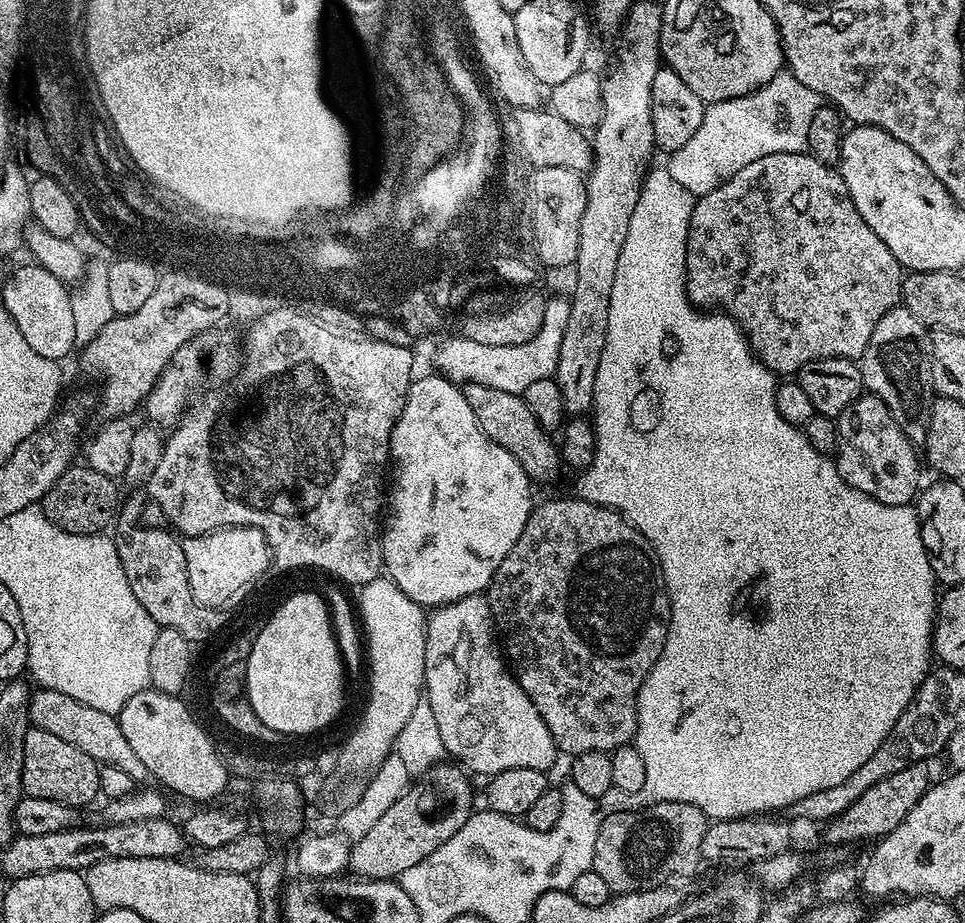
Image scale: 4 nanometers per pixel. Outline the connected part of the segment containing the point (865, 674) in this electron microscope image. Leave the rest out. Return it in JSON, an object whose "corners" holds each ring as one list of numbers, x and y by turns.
{"corners":[[660,166,660,168,656,168,656,169,655,169,655,168,656,168,656,167,653,167,653,168,652,168,652,169,651,169,651,171,649,171,649,172,648,172,648,173,647,173,647,175,645,175,645,177,644,177,644,183,643,183,643,185,642,185,642,187,641,187,641,190,640,190,640,197,639,197,639,198,638,198,638,202,637,202,637,203,636,203,636,205,635,205,635,206,634,206,634,214,633,214,633,215,632,215,632,217,631,217,631,218,630,218,630,230,629,230,629,231,628,231,628,233,627,233,627,234,626,234,626,242,622,242,622,254,618,254,618,270,617,270,617,271,616,271,616,273,615,273,615,274,614,274,614,290,610,290,610,314,609,314,609,315,608,315,608,329,607,329,607,330,606,330,606,346,605,346,605,347,604,347,604,349,603,349,603,350,602,350,602,358,601,358,601,359,600,359,600,361,599,361,599,362,598,362,598,378,594,378,594,398,593,398,593,399,592,399,592,410,591,410,591,415,592,415,592,416,593,416,593,417,594,417,594,427,595,427,595,430,596,430,596,451,595,451,595,453,594,453,594,464,595,464,595,467,596,467,596,468,597,468,597,469,598,469,598,468,599,468,599,467,600,467,600,472,601,472,601,473,600,473,600,472,596,472,596,471,597,471,597,470,592,470,592,471,589,471,589,472,588,472,588,473,587,473,587,474,584,474,584,475,581,475,581,476,584,476,584,477,582,477,582,478,581,478,581,480,580,480,580,492,578,492,578,496,579,496,579,499,581,499,581,500,585,500,585,501,586,501,586,502,590,502,590,503,591,503,591,504,597,504,597,505,598,505,598,506,602,506,602,507,603,507,603,508,612,508,612,509,613,509,613,510,615,510,615,511,616,511,616,512,619,512,619,513,620,513,620,515,621,515,621,516,623,516,623,517,624,517,624,519,625,519,625,520,629,520,629,522,631,522,631,524,633,524,633,525,634,525,634,526,635,526,635,528,637,528,637,530,639,530,639,532,641,532,641,534,643,534,643,535,644,535,644,536,645,536,645,537,646,537,646,539,647,539,647,540,648,540,648,541,649,541,649,542,650,542,650,546,651,546,651,547,652,547,652,549,654,549,654,551,655,551,655,552,656,552,656,559,657,559,657,560,659,560,659,562,660,562,660,566,661,566,661,568,663,568,663,569,664,569,664,584,665,584,665,585,666,585,666,586,667,586,667,588,668,588,668,598,669,598,669,600,671,600,671,602,672,602,672,613,671,613,671,614,670,614,670,622,669,622,669,623,668,623,668,633,667,633,667,634,666,634,666,642,665,642,665,643,664,643,664,645,663,645,663,646,662,646,662,654,658,654,658,662,654,662,654,666,653,666,653,667,652,667,652,671,650,671,650,672,648,672,648,673,647,673,647,674,646,674,646,678,645,678,645,679,644,679,644,681,643,681,643,682,642,682,642,686,641,686,641,687,640,687,640,689,638,689,638,690,637,690,637,692,636,692,636,735,635,735,635,737,634,737,634,746,635,746,635,748,636,748,636,749,637,749,637,750,638,750,638,754,642,754,642,762,643,762,643,763,644,763,644,765,645,765,645,766,646,766,646,782,645,782,645,784,644,784,644,792,645,792,645,793,646,793,646,794,647,794,647,796,648,796,648,795,649,795,649,796,648,796,648,798,646,798,646,800,647,800,647,803,648,803,648,804,657,804,657,803,658,803,658,802,686,802,686,803,687,803,687,804,693,804,693,805,694,805,694,806,698,806,698,807,699,807,699,808,701,808,701,810,703,810,703,812,704,812,704,814,705,814,705,816,707,816,707,817,708,817,708,819,709,819,709,821,712,821,712,822,713,822,713,821,719,821,719,820,730,820,730,819,736,819,736,820,739,820,739,818,740,818,740,817,755,817,755,816,756,816,756,815,757,815,757,814,768,814,768,813,771,813,771,812,772,812,772,811,770,811,770,810,771,810,771,808,779,808,779,810,785,810,785,809,786,809,786,808,788,808,788,807,790,807,790,805,791,805,791,804,792,804,792,803,794,803,794,802,798,802,798,800,799,800,799,799,802,799,802,798,806,798,806,796,807,796,807,795,810,795,810,794,814,794,814,792,815,792,815,791,820,791,820,790,827,790,827,789,829,789,829,788,831,788,831,787,832,787,832,786,837,786,837,785,838,785,838,783,840,783,840,782,845,782,845,781,846,781,846,778,848,778,848,777,850,777,850,774,852,774,852,773,854,773,854,770,856,770,856,769,858,769,858,768,859,768,859,767,860,767,860,766,862,766,862,764,863,764,863,763,864,763,864,762,866,762,866,760,867,760,867,759,868,759,868,758,870,758,870,756,871,756,871,755,872,755,872,754,874,754,874,752,875,752,875,751,876,751,876,750,878,750,878,748,879,748,879,747,880,747,880,746,882,746,882,742,883,742,883,740,884,740,884,739,885,739,885,738,886,738,886,736,887,736,887,735,888,735,888,734,890,734,890,732,891,732,891,730,892,730,892,727,893,727,893,726,894,726,894,724,895,724,895,722,897,722,897,721,898,721,898,718,899,718,899,716,900,716,900,715,902,715,902,714,903,714,903,711,904,711,904,710,906,710,906,709,907,709,907,708,908,708,908,704,909,704,909,703,911,703,911,701,912,701,912,700,913,700,913,699,914,699,914,698,915,698,915,696,916,696,916,692,917,692,917,691,918,691,918,690,919,690,919,688,920,688,920,684,921,684,921,683,922,683,922,682,923,682,923,680,924,680,924,677,925,677,925,676,927,676,927,675,928,675,928,673,929,673,929,671,930,671,930,665,928,665,928,659,929,659,929,660,930,660,930,661,931,661,931,660,932,660,932,659,933,659,933,656,934,656,934,649,933,649,933,646,932,646,932,630,933,630,933,627,934,627,934,621,935,621,935,618,936,618,936,606,937,606,937,603,938,603,938,581,937,581,937,579,936,579,936,576,935,576,935,574,933,574,933,572,932,572,932,567,931,567,931,566,930,566,930,562,929,562,929,561,928,561,928,555,927,555,927,554,926,554,926,550,925,550,925,549,924,549,924,547,923,547,923,546,922,546,922,534,921,534,921,533,920,533,920,520,919,520,919,518,917,518,917,517,916,517,916,510,915,510,915,507,913,507,913,505,912,505,912,504,903,504,903,505,902,505,902,506,886,506,886,505,885,505,885,504,883,504,883,503,882,503,882,502,878,502,878,501,877,501,877,500,875,500,875,499,874,499,874,498,873,498,873,496,868,496,868,495,866,495,866,494,865,494,865,493,864,493,864,492,863,492,863,491,862,491,862,490,858,490,858,489,857,489,857,488,851,488,851,487,850,487,850,485,848,485,848,484,847,484,847,483,846,483,846,482,845,482,845,481,844,481,844,480,843,480,843,479,842,479,842,478,841,478,841,476,840,476,840,472,839,472,839,471,838,471,838,470,837,470,837,469,836,469,836,461,835,461,835,459,832,459,832,458,829,458,829,457,827,457,827,456,823,456,823,455,822,455,822,454,818,454,818,450,814,450,814,446,810,446,810,442,809,442,809,441,808,441,808,440,807,440,807,439,806,439,806,438,805,438,805,436,804,436,804,433,803,433,803,431,801,431,801,429,800,429,800,428,799,428,799,427,796,427,796,426,794,426,794,425,791,425,791,424,790,424,790,422,788,422,788,421,784,421,784,420,783,420,783,418,782,418,782,414,780,414,780,413,779,413,779,410,778,410,778,406,777,406,777,405,776,405,776,390,777,390,777,387,778,387,778,380,777,380,777,377,776,377,776,376,775,376,775,375,774,375,774,373,772,373,772,372,771,372,771,371,770,371,770,370,769,370,769,369,768,369,768,368,767,368,767,366,765,366,765,365,764,365,764,363,762,363,762,362,761,362,761,361,760,361,760,357,759,357,759,356,757,356,757,355,755,355,755,354,754,354,754,353,753,353,753,351,752,351,752,348,751,348,751,346,749,346,749,345,748,345,748,337,747,337,747,336,745,336,745,335,744,335,744,333,743,333,743,331,742,331,742,329,741,329,741,327,740,327,740,325,739,325,739,324,737,324,737,323,736,323,736,321,735,321,735,320,733,320,733,319,732,319,732,317,731,317,731,316,729,316,729,315,727,315,727,314,725,314,725,313,723,313,723,312,721,312,721,311,719,311,719,310,698,310,698,308,697,308,697,305,695,305,695,304,693,304,693,303,692,303,692,301,691,301,691,300,689,300,689,298,688,298,688,281,687,281,687,279,688,279,688,271,687,271,687,270,686,270,686,242,687,242,687,241,688,241,688,227,689,227,689,226,690,226,690,218,691,218,691,217,692,217,692,211,693,211,693,210,694,210,694,206,695,206,695,205,696,205,696,200,695,200,695,199,694,199,694,197,693,197,693,196,692,196,692,195,691,195,691,194,690,194,690,190,686,190,686,186,682,186,682,185,681,185,681,184,679,184,679,183,678,183,678,182,677,182,677,181,676,181,676,179,675,179,675,178,670,178,670,174,669,174,669,173,668,173,668,169,667,169,667,167,664,167,664,166]]}

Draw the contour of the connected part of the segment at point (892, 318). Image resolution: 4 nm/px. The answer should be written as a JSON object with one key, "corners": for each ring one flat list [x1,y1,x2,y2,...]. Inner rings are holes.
{"corners":[[903,306,891,308,887,314,874,326,874,334,870,334,870,342,866,346,863,356,859,357,860,373,864,379,864,387,871,395,877,396,890,410,894,422,906,434,911,444,923,445,928,433,928,419,932,409,934,393,932,390,932,357,930,355,930,332,925,328,910,310]]}

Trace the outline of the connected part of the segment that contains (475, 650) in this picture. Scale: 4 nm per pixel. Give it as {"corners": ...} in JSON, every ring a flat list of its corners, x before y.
{"corners":[[483,595,467,596,458,602,441,604,439,608,431,609,430,615,426,620,424,637,426,638,424,690,426,699,430,702,430,707,434,709,434,718,438,721,439,732,442,733,442,742,444,743,445,753,447,753,453,761,463,765,469,773,475,774,475,772,481,772,481,774,484,775,484,778,490,778,502,770,514,770,515,768,529,768,530,770,538,770,539,772,547,773,549,771,548,767,555,762,556,756,558,757,556,743,550,734,550,730,546,726,546,722,542,722,542,714,538,714,538,706,534,706,534,702,530,702,526,690,522,690,522,686,516,681,505,653,502,651,501,645,498,643,496,624,492,620,492,611,490,610,487,599,485,599]]}

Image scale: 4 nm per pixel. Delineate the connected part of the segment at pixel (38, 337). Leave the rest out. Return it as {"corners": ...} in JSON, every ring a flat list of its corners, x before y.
{"corners":[[27,263,21,268,14,269,12,277,5,282,2,303,6,306,10,318,18,326,18,330,22,330,22,338,26,338,26,342,30,342,30,347,33,350,38,350,38,354,42,354,42,358,47,360,63,361,63,356,70,355,72,348,77,347,74,338,74,310,72,309,72,294,69,285,54,278,54,274,50,274,50,270,46,270,40,264]]}

